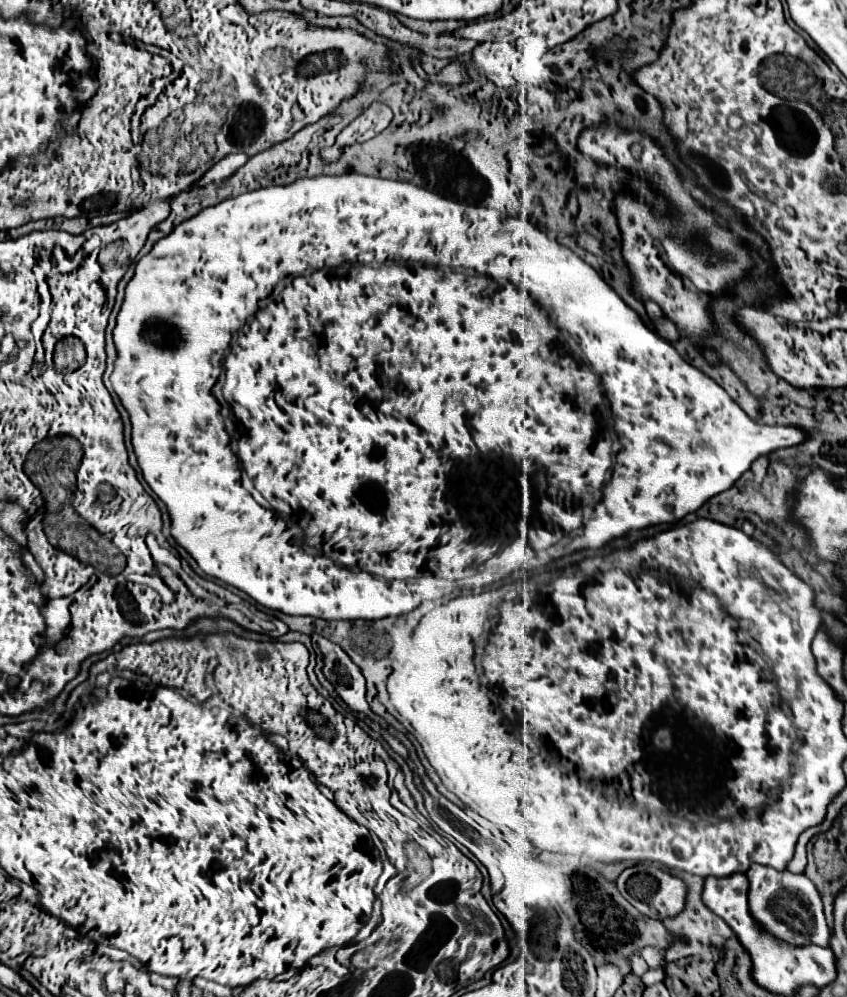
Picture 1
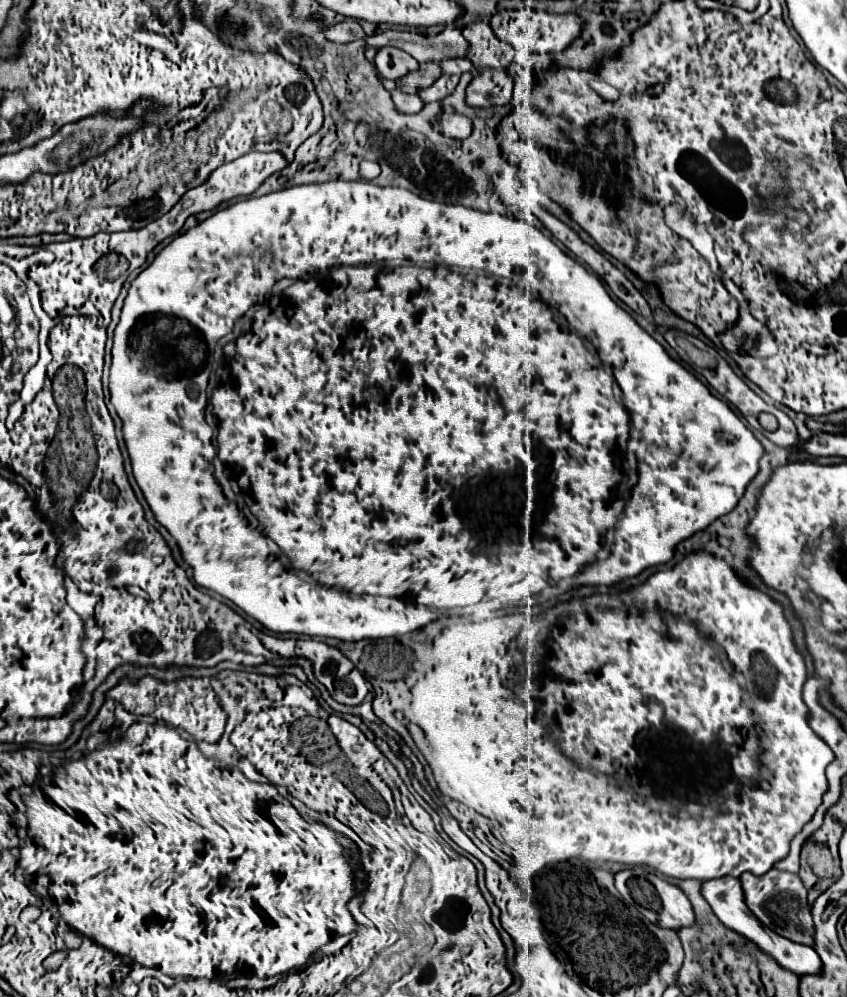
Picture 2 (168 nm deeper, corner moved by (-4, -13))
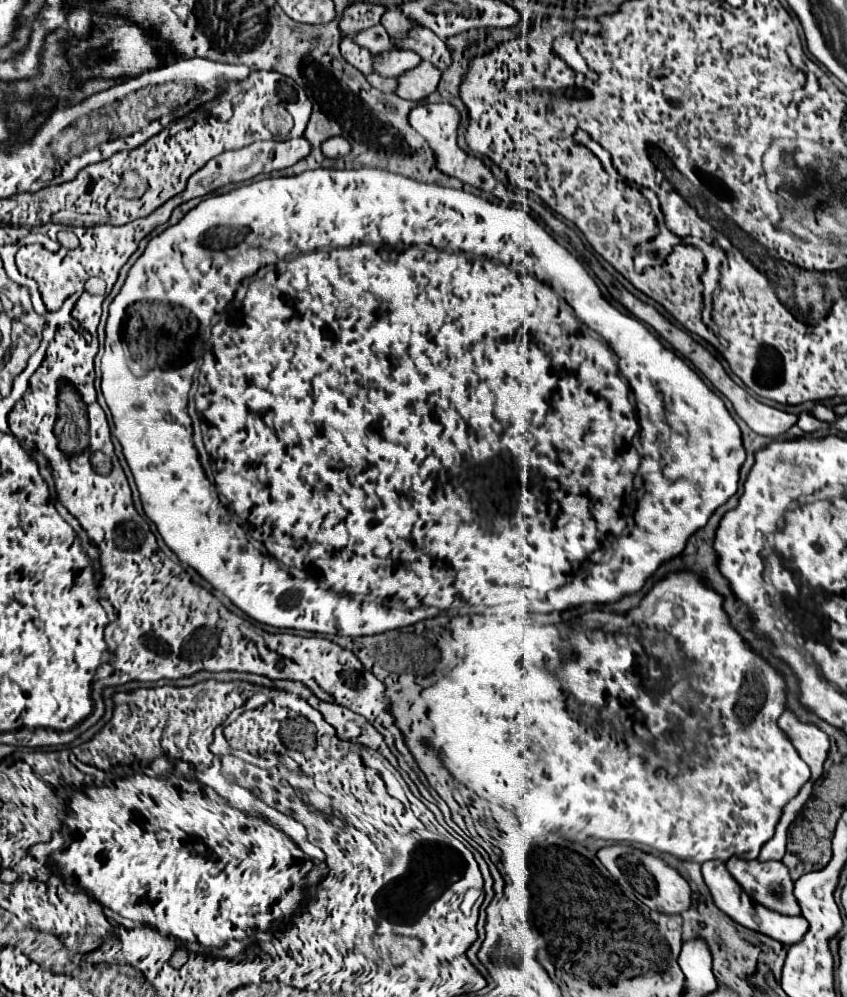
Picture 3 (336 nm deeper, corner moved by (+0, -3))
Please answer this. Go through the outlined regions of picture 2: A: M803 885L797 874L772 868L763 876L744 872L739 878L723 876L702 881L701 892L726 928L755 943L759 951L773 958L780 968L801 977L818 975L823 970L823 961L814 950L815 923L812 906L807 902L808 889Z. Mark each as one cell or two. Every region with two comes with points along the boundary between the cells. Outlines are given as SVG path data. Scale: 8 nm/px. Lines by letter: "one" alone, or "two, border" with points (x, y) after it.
A: two, border (739, 878), (746, 907), (762, 923), (784, 937), (813, 947)

